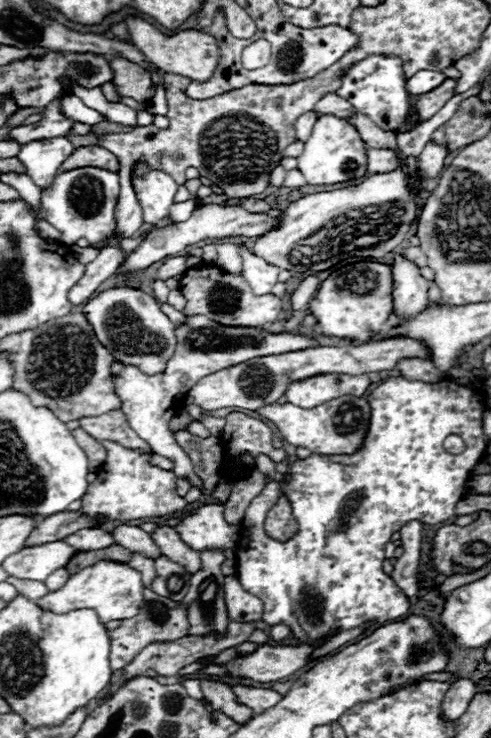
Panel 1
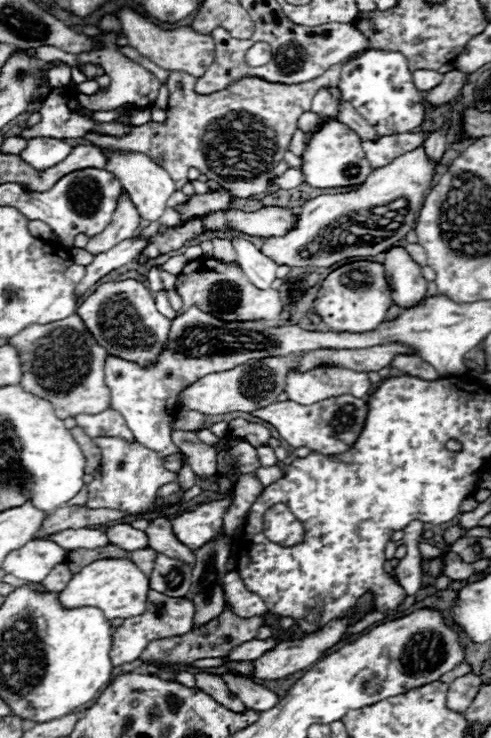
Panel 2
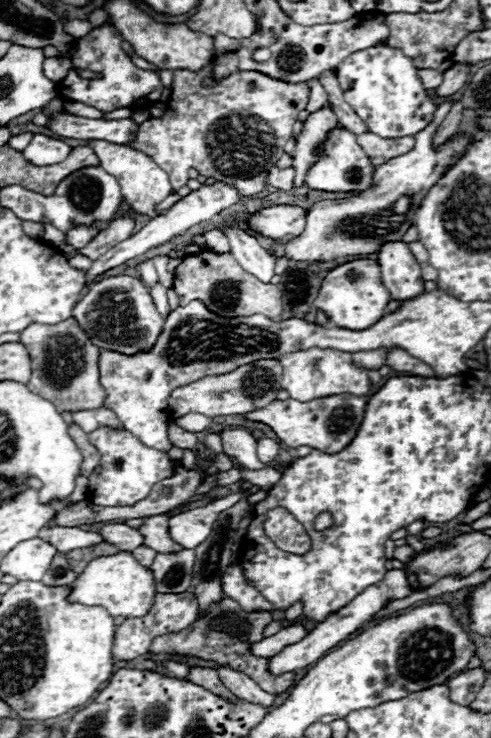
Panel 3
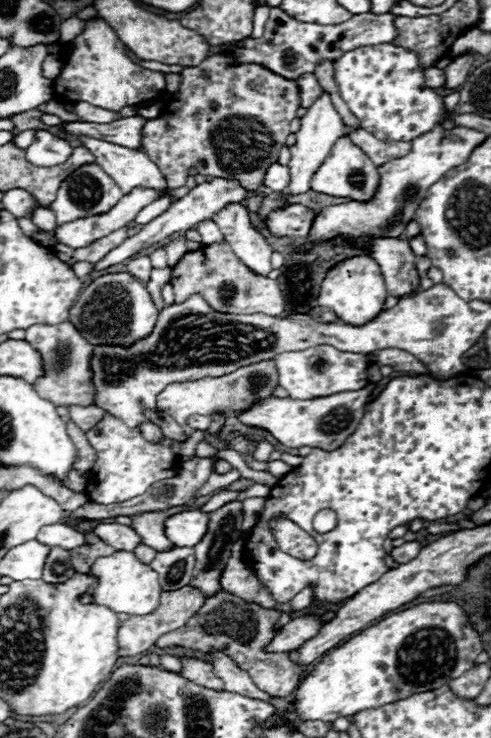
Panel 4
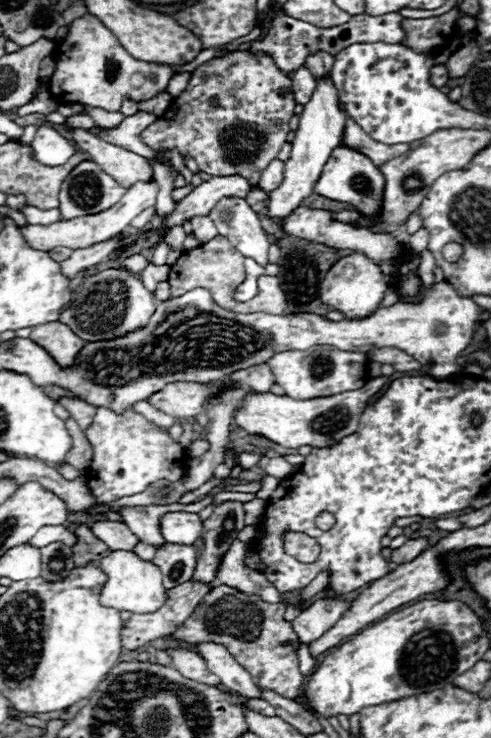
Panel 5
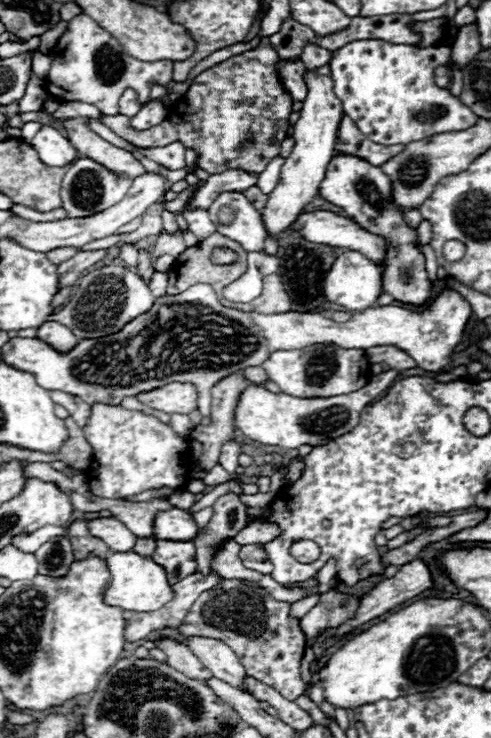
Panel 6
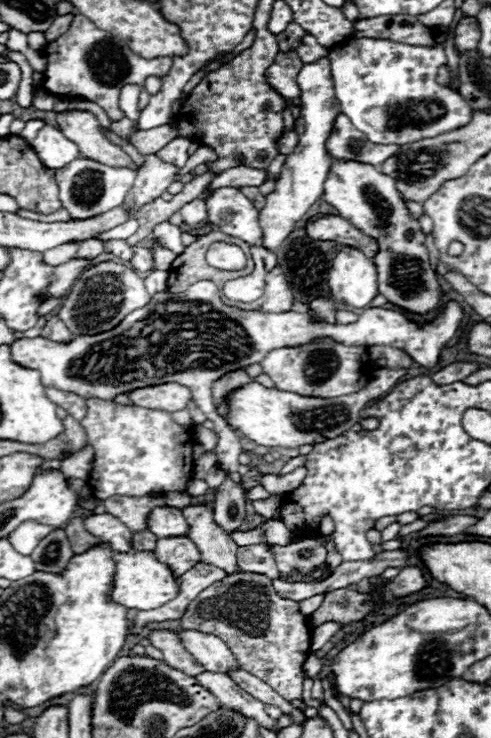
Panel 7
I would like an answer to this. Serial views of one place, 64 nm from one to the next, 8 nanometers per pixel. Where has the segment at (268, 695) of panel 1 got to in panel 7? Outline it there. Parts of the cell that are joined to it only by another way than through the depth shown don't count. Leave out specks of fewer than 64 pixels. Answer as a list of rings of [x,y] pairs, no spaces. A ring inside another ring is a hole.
[[[182,630],[178,632],[180,642],[186,646],[186,650],[208,670],[208,672],[220,672],[228,674],[230,670],[240,668],[236,656],[230,652],[230,648],[212,634],[202,634],[196,630]]]

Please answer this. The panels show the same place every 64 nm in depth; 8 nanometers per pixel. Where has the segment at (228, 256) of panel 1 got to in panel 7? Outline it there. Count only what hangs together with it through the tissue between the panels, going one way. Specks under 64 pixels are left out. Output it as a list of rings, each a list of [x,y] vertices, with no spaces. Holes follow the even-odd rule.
[[[196,198],[192,200],[190,204],[186,204],[182,210],[180,210],[182,218],[190,224],[190,226],[200,226],[202,222],[208,220],[208,212],[206,212],[206,206],[204,206],[204,200]]]

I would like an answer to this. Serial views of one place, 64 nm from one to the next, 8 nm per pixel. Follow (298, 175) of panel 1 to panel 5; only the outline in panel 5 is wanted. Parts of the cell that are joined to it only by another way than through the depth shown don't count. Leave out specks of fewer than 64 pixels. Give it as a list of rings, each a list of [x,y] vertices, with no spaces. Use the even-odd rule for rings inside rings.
[[[272,160],[270,166],[264,170],[258,186],[262,190],[266,190],[266,192],[272,192],[272,190],[276,190],[282,184],[282,180],[284,180],[284,162]]]

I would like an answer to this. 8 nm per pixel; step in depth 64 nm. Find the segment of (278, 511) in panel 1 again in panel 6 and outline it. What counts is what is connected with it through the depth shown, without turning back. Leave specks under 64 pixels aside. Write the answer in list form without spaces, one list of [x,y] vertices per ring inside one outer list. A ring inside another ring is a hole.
[[[296,540],[290,548],[290,554],[298,560],[298,562],[314,562],[320,556],[320,548],[316,542],[312,540]]]

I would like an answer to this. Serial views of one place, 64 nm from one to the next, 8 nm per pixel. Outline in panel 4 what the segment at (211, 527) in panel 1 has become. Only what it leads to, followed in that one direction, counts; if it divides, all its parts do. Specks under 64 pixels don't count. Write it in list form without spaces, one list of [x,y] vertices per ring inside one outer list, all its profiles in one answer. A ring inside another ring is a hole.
[[[255,483],[245,490],[239,491],[236,500],[243,501],[251,497],[264,497],[267,498],[270,494],[271,486],[266,484]],[[202,510],[178,512],[170,516],[166,522],[166,538],[174,542],[174,546],[194,548],[206,536],[208,522],[210,522],[210,514]]]

